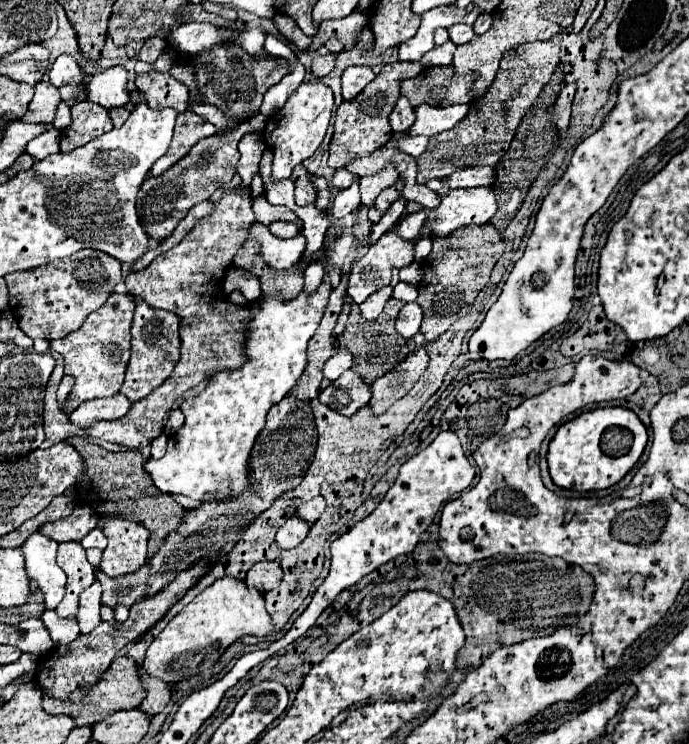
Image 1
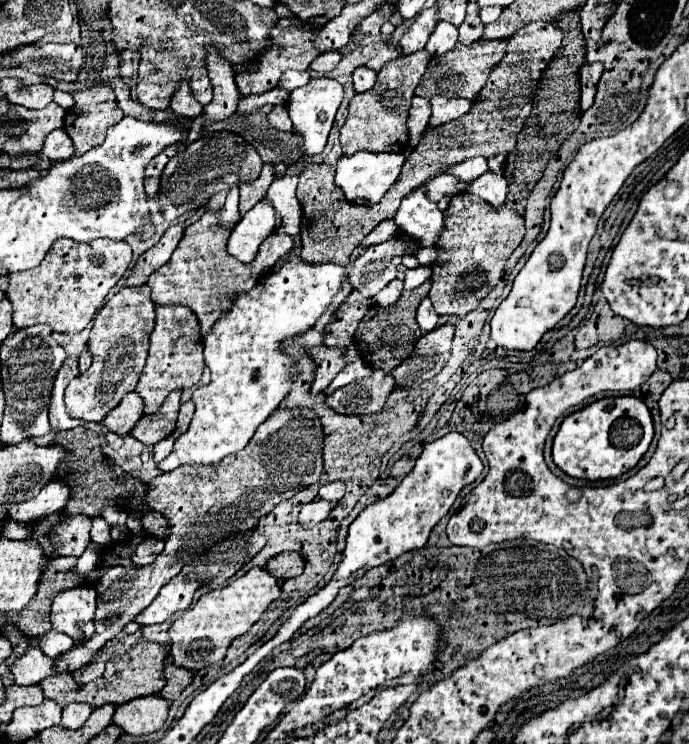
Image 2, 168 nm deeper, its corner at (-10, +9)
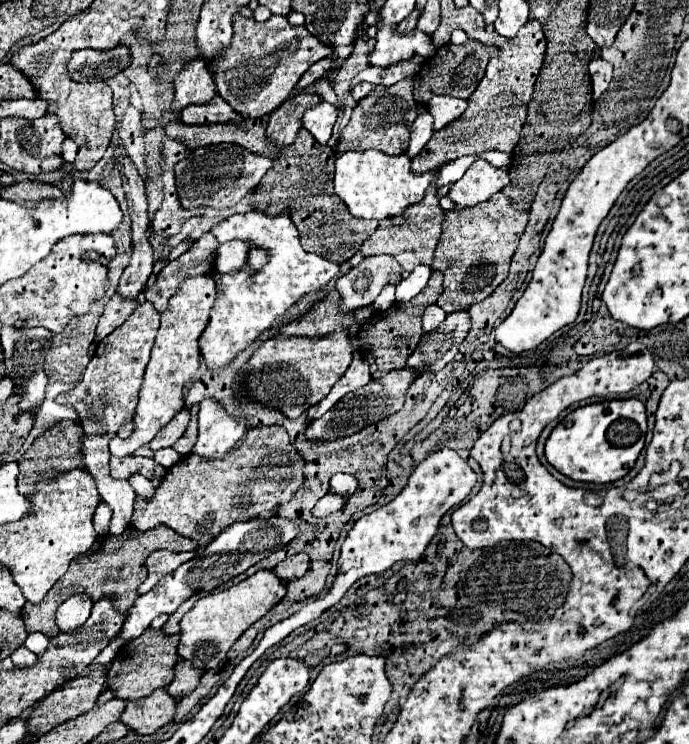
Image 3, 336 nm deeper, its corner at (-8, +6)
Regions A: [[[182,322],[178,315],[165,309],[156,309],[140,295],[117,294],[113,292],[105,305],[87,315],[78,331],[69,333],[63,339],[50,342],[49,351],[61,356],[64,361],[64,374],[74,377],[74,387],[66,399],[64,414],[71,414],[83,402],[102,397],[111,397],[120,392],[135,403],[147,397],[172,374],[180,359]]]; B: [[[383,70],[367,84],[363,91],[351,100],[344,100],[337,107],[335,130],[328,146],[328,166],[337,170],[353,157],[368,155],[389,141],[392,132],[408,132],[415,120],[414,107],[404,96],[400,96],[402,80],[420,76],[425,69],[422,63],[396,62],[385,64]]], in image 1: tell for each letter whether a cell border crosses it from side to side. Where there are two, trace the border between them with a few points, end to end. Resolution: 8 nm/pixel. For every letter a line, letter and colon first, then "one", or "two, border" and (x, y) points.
A: two, border (132, 295), (134, 306), (129, 327), (129, 358), (126, 363), (120, 391)
B: two, border (399, 95), (388, 114), (388, 123), (392, 131)

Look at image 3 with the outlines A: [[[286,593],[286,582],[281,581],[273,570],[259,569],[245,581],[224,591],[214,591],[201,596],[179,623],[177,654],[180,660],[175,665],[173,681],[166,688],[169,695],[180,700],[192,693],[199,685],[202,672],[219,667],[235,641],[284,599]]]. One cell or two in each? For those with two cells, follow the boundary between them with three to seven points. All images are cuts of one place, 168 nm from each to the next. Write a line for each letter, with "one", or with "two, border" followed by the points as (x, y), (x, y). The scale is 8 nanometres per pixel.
A: two, border (180, 659), (188, 660), (201, 672)

